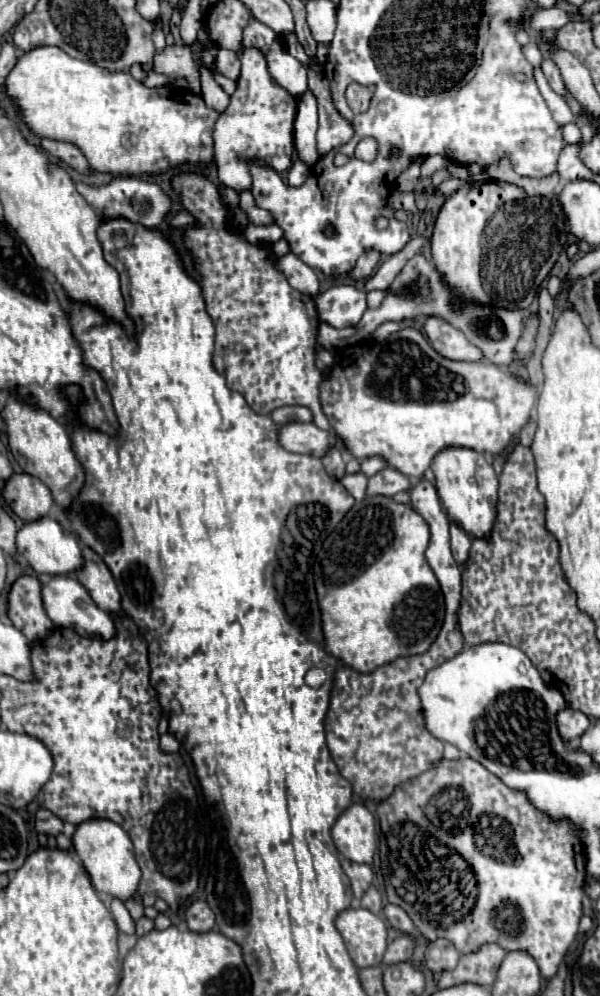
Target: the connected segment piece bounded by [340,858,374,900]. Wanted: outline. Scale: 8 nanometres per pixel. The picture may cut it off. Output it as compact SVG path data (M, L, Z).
M346 858L340 860L342 864L342 870L346 872L346 876L350 878L350 884L352 884L352 892L354 892L354 898L360 900L362 894L368 890L368 886L372 884L372 868L368 864L356 864L356 862L350 862Z

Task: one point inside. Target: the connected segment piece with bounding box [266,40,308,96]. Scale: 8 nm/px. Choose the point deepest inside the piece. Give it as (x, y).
(285, 69)

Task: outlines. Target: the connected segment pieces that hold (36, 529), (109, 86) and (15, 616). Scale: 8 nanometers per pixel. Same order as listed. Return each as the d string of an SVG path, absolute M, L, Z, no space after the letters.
M42 516L38 520L26 522L18 534L16 534L16 544L18 544L18 552L28 560L28 564L38 572L38 574L68 574L76 568L80 568L80 564L84 564L78 540L74 538L72 532L64 530L54 518L50 516Z
M44 46L24 52L18 64L6 80L6 92L22 110L22 116L30 130L40 138L64 140L76 144L86 156L88 164L98 172L110 174L162 174L166 170L194 164L208 166L214 160L214 138L212 130L220 112L210 110L202 96L190 92L188 88L160 86L146 88L142 82L134 80L126 72L108 72L96 64L76 60L56 46Z
M26 574L16 578L8 592L8 618L30 642L48 636L54 624L44 612L38 578Z

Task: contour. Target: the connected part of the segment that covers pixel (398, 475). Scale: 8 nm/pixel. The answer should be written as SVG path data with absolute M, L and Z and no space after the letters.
M388 466L388 468L384 468L378 474L368 478L368 490L366 492L370 496L394 496L402 490L408 490L410 486L412 486L410 480L402 472Z

